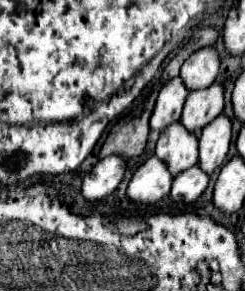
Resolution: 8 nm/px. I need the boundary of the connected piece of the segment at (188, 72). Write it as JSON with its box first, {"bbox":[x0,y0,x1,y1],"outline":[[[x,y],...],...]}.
{"bbox":[180,48,220,90],"outline":[[[200,48],[184,62],[180,78],[188,90],[202,90],[214,84],[218,68],[220,68],[218,52],[214,48]]]}

